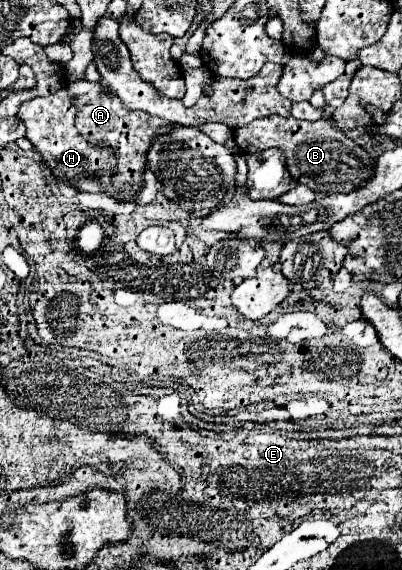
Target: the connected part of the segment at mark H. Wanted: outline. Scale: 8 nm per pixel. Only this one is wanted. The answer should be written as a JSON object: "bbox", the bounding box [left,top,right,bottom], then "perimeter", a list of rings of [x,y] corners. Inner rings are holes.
{"bbox":[16,86,116,194],"perimeter":[[[68,86],[56,90],[56,94],[44,96],[44,98],[32,98],[28,102],[22,102],[16,114],[26,124],[26,138],[34,144],[38,154],[44,158],[48,170],[58,182],[64,182],[78,192],[94,192],[100,194],[100,190],[108,192],[112,188],[112,174],[116,168],[116,154],[110,148],[92,146],[86,142],[80,132],[74,126],[76,118],[76,106],[72,104],[72,96],[68,94]]]}

